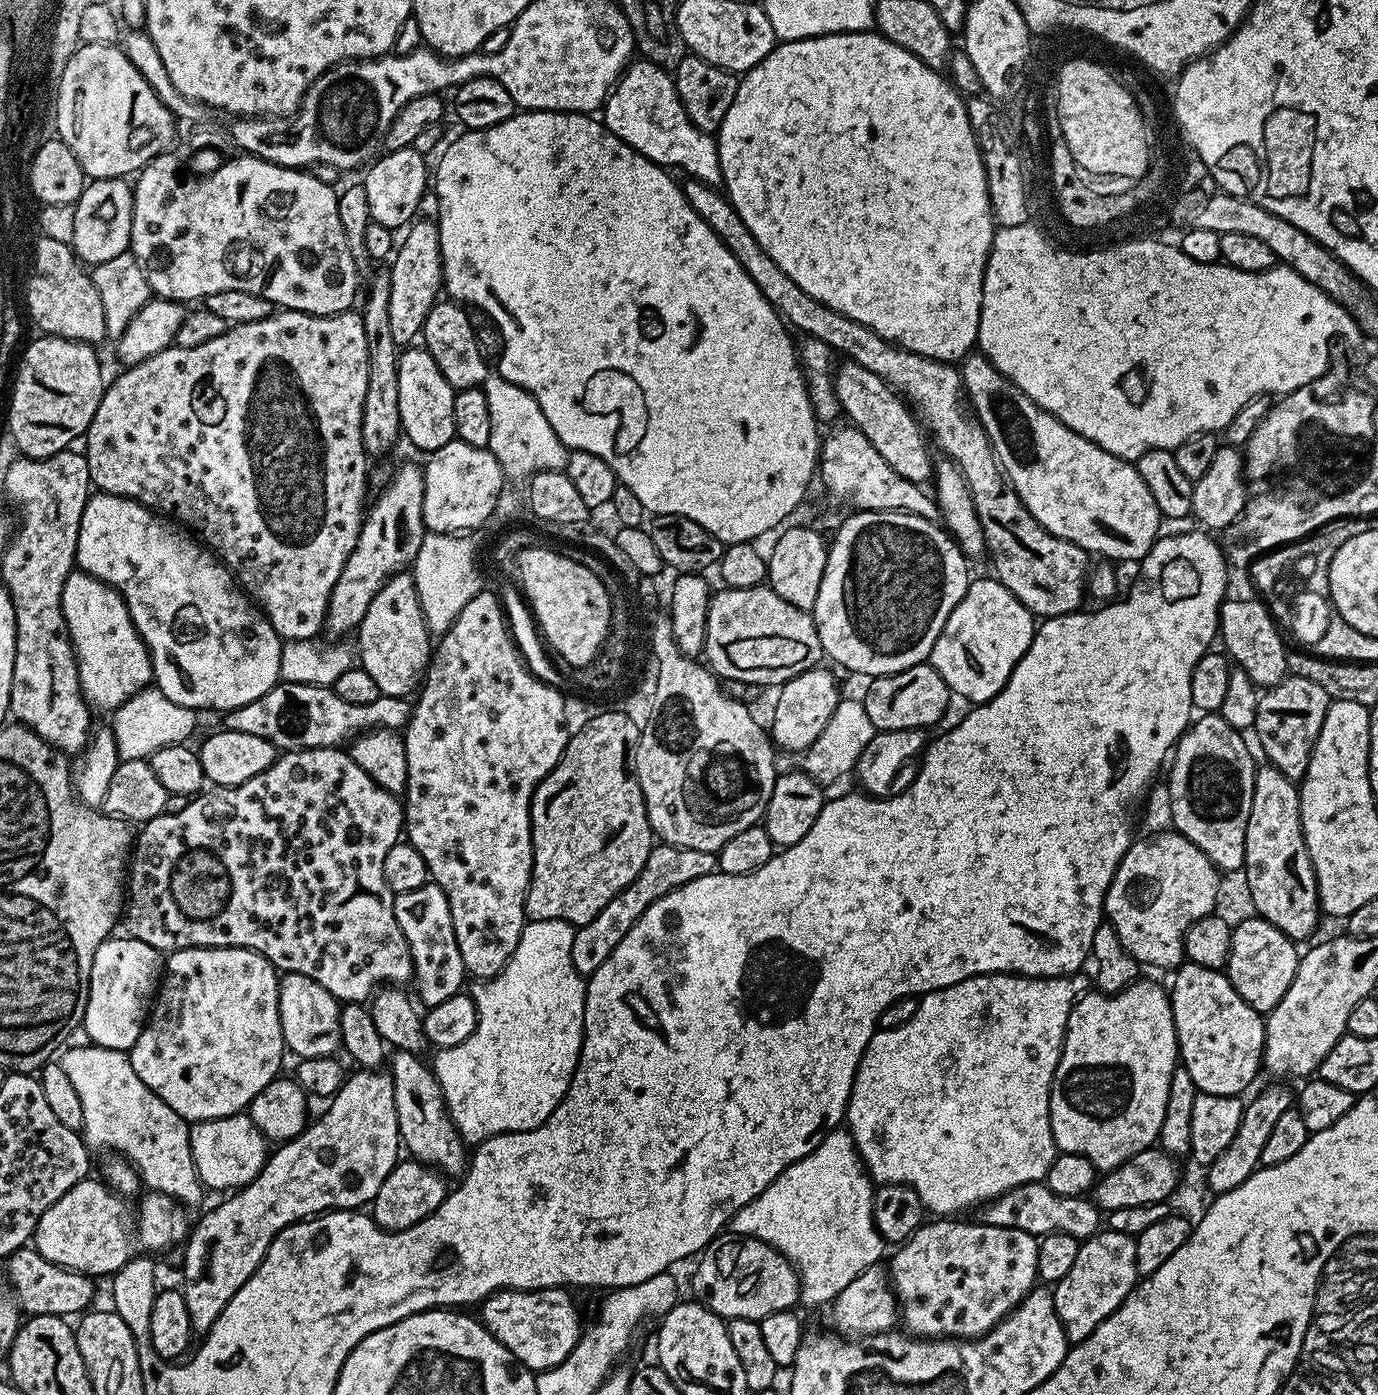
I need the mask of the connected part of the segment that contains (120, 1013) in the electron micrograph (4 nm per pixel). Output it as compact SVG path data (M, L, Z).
M129 936L109 937L95 952L88 985L87 1009L82 1023L92 1040L100 1048L119 1052L131 1051L140 1037L145 1016L163 975L164 956L159 949Z

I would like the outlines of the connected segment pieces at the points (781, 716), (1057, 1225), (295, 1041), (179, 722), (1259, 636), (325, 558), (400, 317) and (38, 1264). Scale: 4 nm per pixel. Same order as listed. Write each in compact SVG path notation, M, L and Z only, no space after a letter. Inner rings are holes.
M817 666L779 685L777 692L780 693L776 696L776 709L772 712L771 739L779 747L781 744L796 754L803 753L818 738L818 734L822 734L826 722L830 722L834 710L840 704L842 693L836 685L836 676L827 672L824 666Z
M1047 1183L1023 1184L996 1200L983 1205L983 1223L990 1226L1006 1226L1014 1230L1026 1230L1034 1237L1048 1236L1052 1232L1065 1232L1074 1238L1086 1241L1095 1236L1102 1228L1102 1212L1087 1195L1063 1196L1054 1194Z
M285 973L279 984L279 1022L285 1047L299 1059L332 1056L341 1047L340 1002L306 975Z
M155 686L136 692L122 706L113 711L110 727L115 737L117 754L121 760L149 759L158 749L168 744L180 744L190 740L196 728L197 711L178 706Z
M1225 599L1220 606L1218 636L1221 641L1224 639L1222 648L1230 657L1231 663L1246 670L1246 674L1250 674L1256 685L1267 690L1289 675L1288 657L1286 647L1284 648L1285 637L1272 613L1268 611L1267 603L1256 600Z
M273 310L270 315L262 318L258 322L231 325L225 332L218 334L218 338L210 338L210 342L202 342L202 346L190 346L189 348L171 346L164 348L160 353L156 353L144 361L125 367L123 369L125 372L122 373L113 384L111 381L111 383L105 387L104 396L98 402L98 410L94 414L94 418L90 422L86 433L86 441L88 440L86 455L88 465L90 466L90 478L92 479L93 485L95 485L99 491L109 492L115 496L124 496L128 500L136 500L139 504L145 504L145 506L151 508L153 512L179 522L187 531L199 537L207 547L211 548L212 551L223 560L229 572L236 577L236 583L251 597L256 607L268 617L268 621L272 623L272 628L280 635L281 641L310 640L319 637L324 627L324 618L328 614L328 603L330 602L330 594L334 590L334 582L338 582L338 574L342 574L342 566L346 566L346 558L350 558L350 554L358 542L360 525L363 524L366 515L364 490L366 486L369 487L370 484L370 467L368 468L370 457L368 453L364 451L364 443L362 442L362 406L366 402L367 369L366 330L362 326L362 315L356 310L339 312L333 316L312 316L308 312Z
M435 219L419 220L403 233L404 241L399 241L390 260L390 331L398 346L411 345L415 341L412 339L423 333L426 314L430 314L442 292L440 229Z
M21 1246L7 1257L8 1280L12 1283L11 1291L14 1299L28 1316L63 1316L75 1317L85 1310L91 1309L92 1295L96 1288L93 1277L85 1276L82 1272L75 1272L69 1268L58 1266L42 1254L36 1252L35 1247Z

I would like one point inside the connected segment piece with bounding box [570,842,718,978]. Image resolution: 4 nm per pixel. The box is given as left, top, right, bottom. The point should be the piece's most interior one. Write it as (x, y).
(668, 867)

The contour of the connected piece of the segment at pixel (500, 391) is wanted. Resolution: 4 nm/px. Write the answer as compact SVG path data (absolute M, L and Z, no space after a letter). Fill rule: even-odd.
M490 374L482 385L486 394L486 402L490 405L490 442L488 451L498 458L505 477L531 477L533 472L559 472L568 461L569 449L554 434L550 422L546 422L546 414L542 414L542 406L522 386L514 386L506 378L498 374Z

